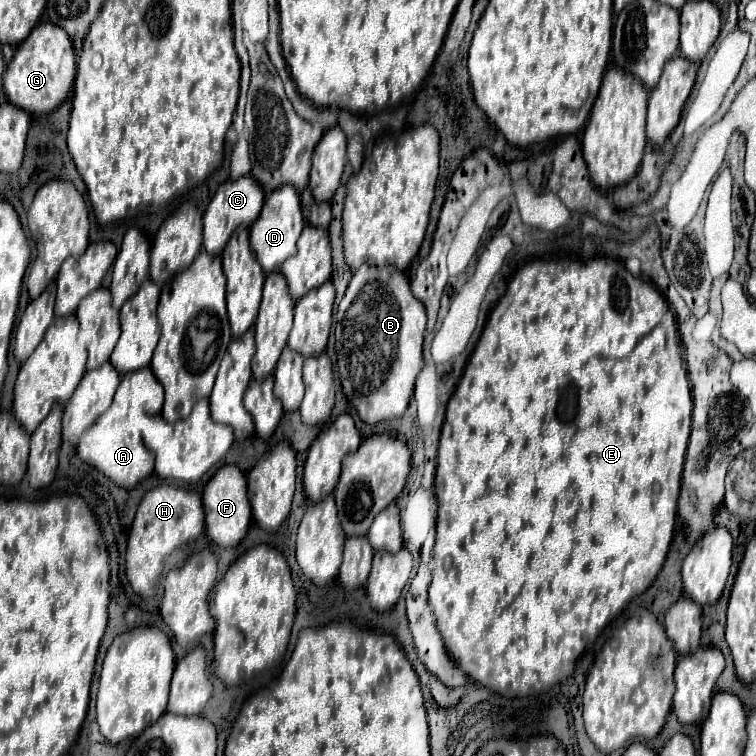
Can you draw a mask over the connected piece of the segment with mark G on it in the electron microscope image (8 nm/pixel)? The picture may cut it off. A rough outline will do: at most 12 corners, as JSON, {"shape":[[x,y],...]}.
{"shape":[[34,26],[4,74],[14,106],[44,116],[70,96],[66,30]]}

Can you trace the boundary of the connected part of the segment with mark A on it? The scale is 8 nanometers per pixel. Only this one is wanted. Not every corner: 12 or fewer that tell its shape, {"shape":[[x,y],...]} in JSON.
{"shape":[[148,366],[122,376],[78,456],[118,486],[154,470],[140,424],[160,414]]}

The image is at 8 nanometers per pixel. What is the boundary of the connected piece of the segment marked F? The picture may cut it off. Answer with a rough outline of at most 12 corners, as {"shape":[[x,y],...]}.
{"shape":[[220,468],[206,484],[206,534],[236,546],[250,526],[246,476]]}

